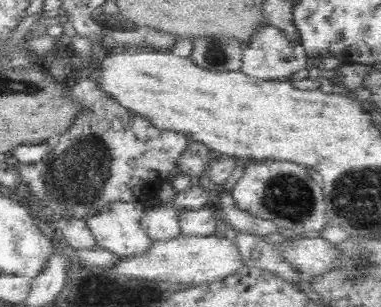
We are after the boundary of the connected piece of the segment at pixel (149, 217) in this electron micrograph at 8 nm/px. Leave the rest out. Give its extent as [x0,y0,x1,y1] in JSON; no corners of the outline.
[140,203,180,242]

